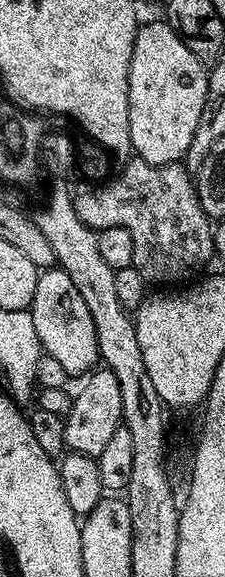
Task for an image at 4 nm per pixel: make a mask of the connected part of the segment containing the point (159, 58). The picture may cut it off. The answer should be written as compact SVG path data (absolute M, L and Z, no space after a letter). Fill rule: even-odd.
M165 20L159 22L150 22L139 25L138 35L134 41L134 51L132 52L132 60L130 61L130 75L128 76L128 104L130 105L130 145L133 153L137 157L143 158L148 164L172 164L173 162L182 162L186 157L188 148L192 144L192 136L196 136L196 124L200 124L200 112L204 112L204 100L208 96L208 77L207 67L197 58L192 56L192 52L188 52L188 44L184 44L184 40L180 40L178 31L174 29L171 23Z

